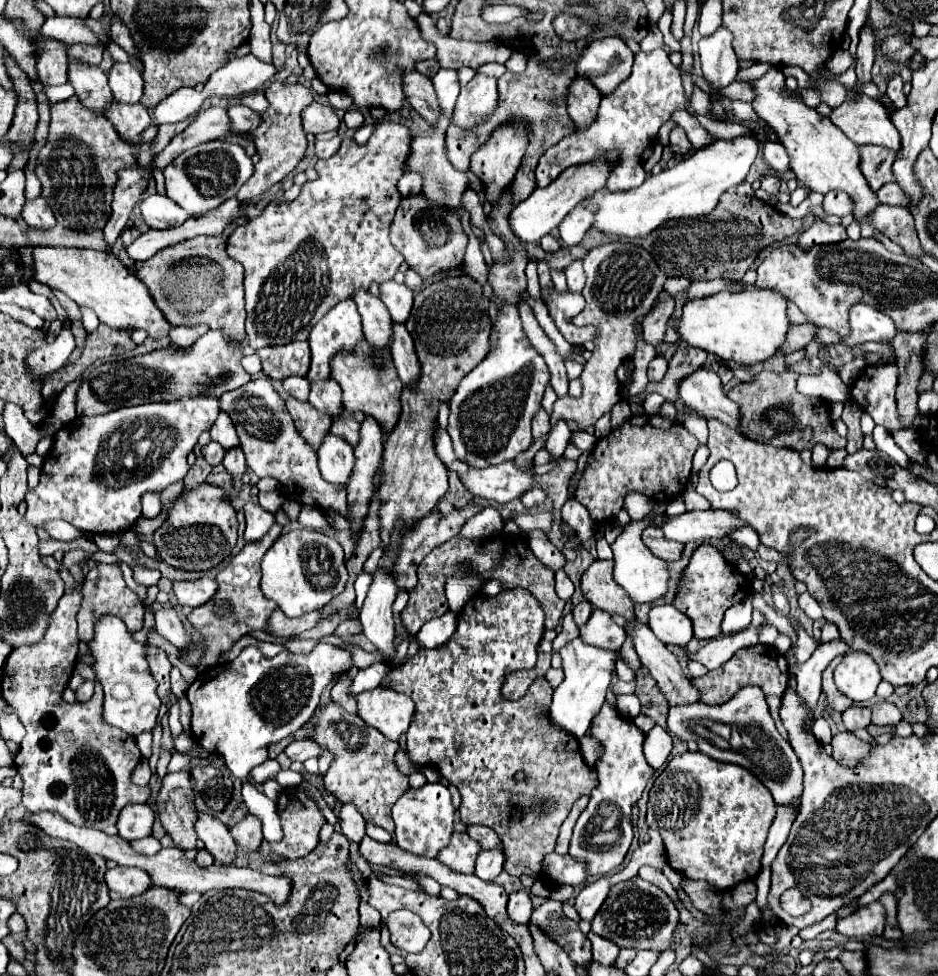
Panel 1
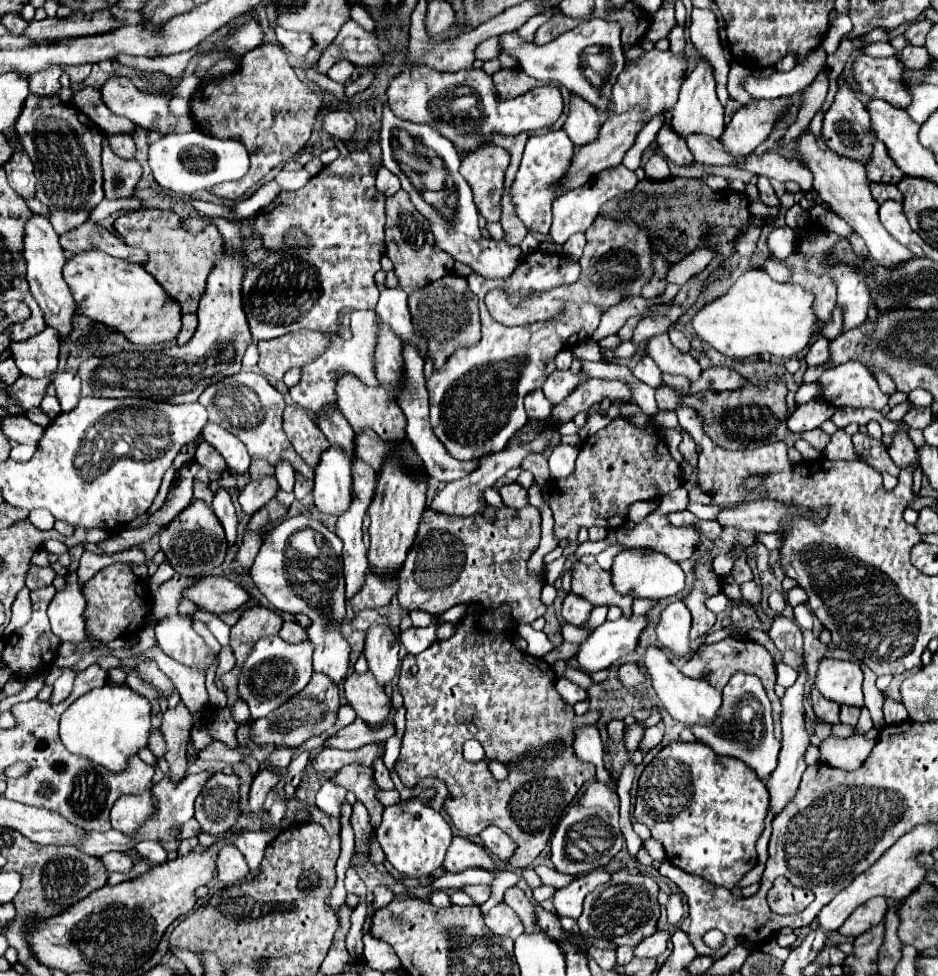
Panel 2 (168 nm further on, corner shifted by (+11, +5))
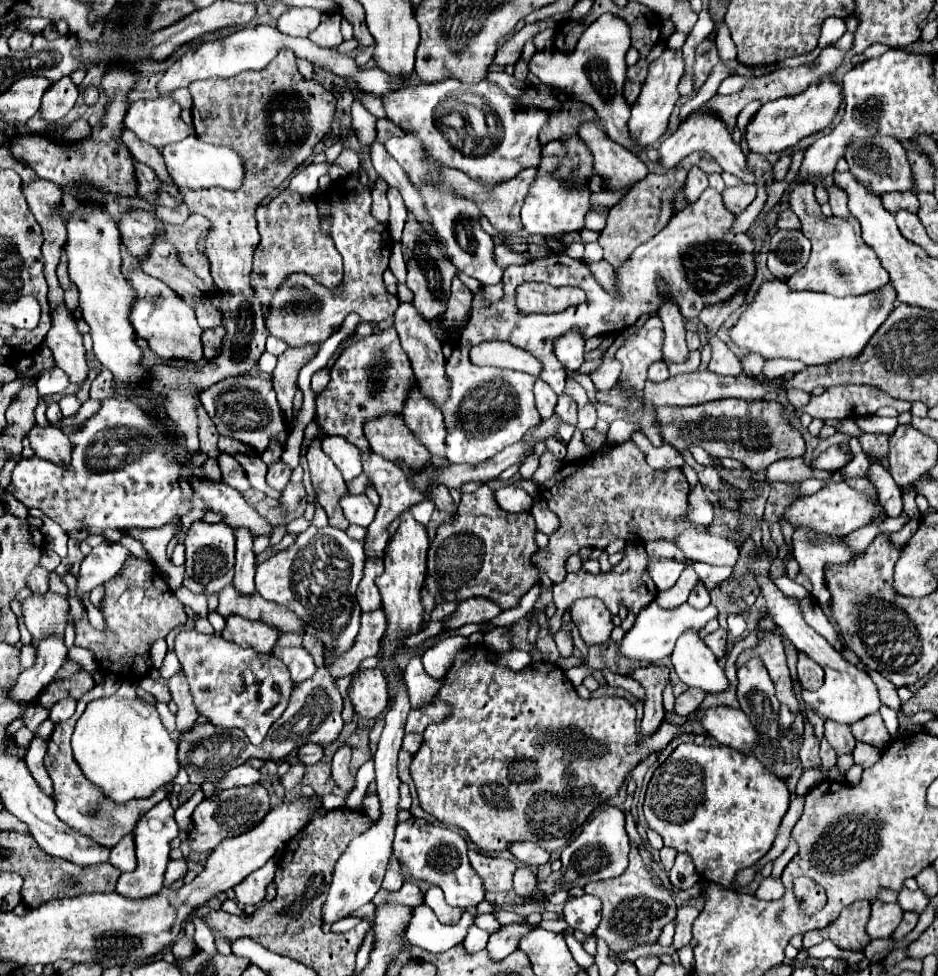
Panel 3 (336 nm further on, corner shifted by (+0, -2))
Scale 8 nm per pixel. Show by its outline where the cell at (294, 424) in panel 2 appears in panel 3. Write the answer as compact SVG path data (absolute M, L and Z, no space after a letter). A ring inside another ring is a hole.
M314 438L306 448L306 458L312 474L312 486L316 490L316 498L322 504L322 508L328 514L330 526L346 530L348 520L342 514L342 508L338 500L348 492L346 482L342 478L342 472L332 462L332 458L322 450L320 438Z

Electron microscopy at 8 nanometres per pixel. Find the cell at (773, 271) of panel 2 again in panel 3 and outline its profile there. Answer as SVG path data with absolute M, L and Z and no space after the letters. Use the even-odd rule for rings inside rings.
M796 182L790 188L790 208L802 222L802 234L812 242L812 256L804 268L792 274L786 284L792 290L814 290L826 292L832 296L860 296L868 292L876 292L890 282L888 272L882 268L876 252L860 238L860 224L854 216L848 220L824 216L820 204L814 198L812 182Z

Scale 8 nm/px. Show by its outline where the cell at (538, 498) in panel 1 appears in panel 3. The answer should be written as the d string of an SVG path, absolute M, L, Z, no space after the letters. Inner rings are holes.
M502 486L500 490L496 490L496 502L500 504L500 508L504 508L506 512L530 512L534 498L518 488L518 486Z

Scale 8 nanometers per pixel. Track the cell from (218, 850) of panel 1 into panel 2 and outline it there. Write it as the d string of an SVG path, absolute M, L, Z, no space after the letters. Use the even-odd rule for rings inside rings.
M223 847L217 859L217 879L223 885L237 885L249 875L247 861L237 847Z

